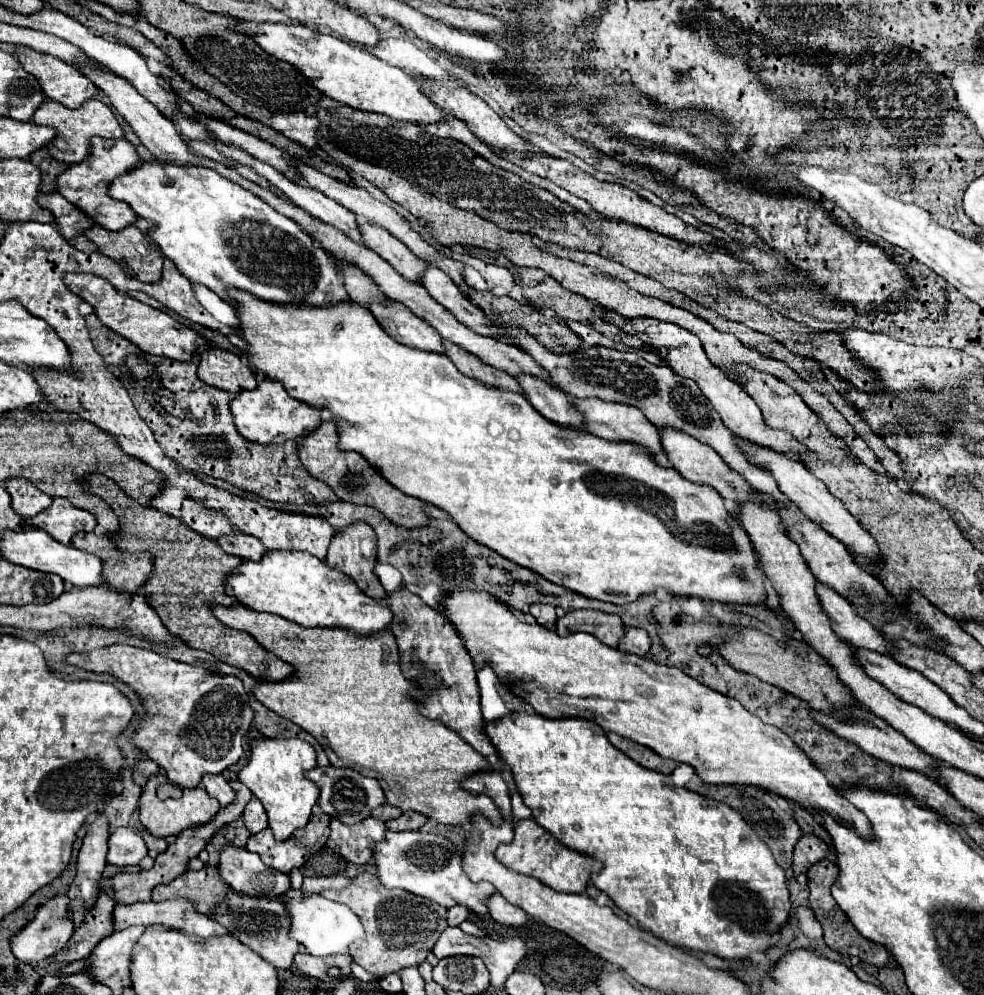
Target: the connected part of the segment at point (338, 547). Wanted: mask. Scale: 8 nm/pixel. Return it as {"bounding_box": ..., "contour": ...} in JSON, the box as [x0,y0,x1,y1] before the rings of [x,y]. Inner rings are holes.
{"bounding_box":[325,524,385,600],"contour":[[[351,524],[347,526],[343,532],[335,534],[331,546],[329,546],[329,552],[327,552],[327,558],[325,558],[327,566],[331,568],[337,568],[339,572],[347,574],[351,580],[355,580],[355,584],[371,598],[375,600],[381,600],[385,598],[385,590],[379,582],[379,578],[373,574],[373,566],[377,564],[377,538],[375,538],[375,532],[371,530],[371,526],[367,524]]]}

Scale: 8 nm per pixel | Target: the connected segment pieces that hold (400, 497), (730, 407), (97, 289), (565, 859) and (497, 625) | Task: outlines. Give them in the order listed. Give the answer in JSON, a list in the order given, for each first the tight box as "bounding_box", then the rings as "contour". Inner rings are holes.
[{"bounding_box":[297,420,429,528],"contour":[[[323,420],[315,430],[311,430],[303,442],[297,446],[299,452],[299,460],[303,464],[303,468],[317,480],[325,482],[327,486],[331,486],[331,490],[337,494],[339,500],[343,502],[353,502],[353,504],[367,504],[377,508],[385,518],[389,518],[395,524],[407,526],[407,528],[417,528],[429,522],[429,516],[423,512],[423,502],[417,498],[411,498],[407,494],[403,494],[401,490],[393,488],[387,480],[383,480],[383,476],[373,470],[367,460],[363,456],[359,456],[357,452],[341,452],[337,446],[337,430],[333,426],[333,422]]]},{"bounding_box":[605,312,805,460],"contour":[[[607,312],[605,322],[617,326],[619,330],[623,330],[625,334],[631,334],[631,336],[639,336],[643,340],[645,346],[657,350],[659,358],[681,378],[689,378],[693,382],[697,382],[697,386],[701,388],[701,392],[707,396],[707,400],[715,406],[715,410],[721,414],[721,420],[723,424],[739,438],[745,438],[753,444],[763,444],[765,448],[771,448],[775,452],[781,452],[781,454],[787,454],[789,458],[795,458],[799,460],[799,454],[805,454],[805,446],[801,446],[791,434],[783,432],[783,430],[775,430],[775,428],[769,428],[765,422],[763,422],[763,416],[761,416],[761,410],[759,406],[755,404],[755,400],[751,400],[751,396],[739,386],[735,384],[733,380],[729,380],[717,366],[711,364],[711,360],[705,356],[703,352],[703,346],[699,342],[697,336],[689,334],[687,330],[675,326],[675,324],[667,324],[667,322],[659,322],[659,320],[647,320],[647,318],[625,318],[625,316],[619,316],[615,312]]]},{"bounding_box":[63,274,207,362],"contour":[[[65,274],[63,282],[73,294],[77,294],[79,298],[83,298],[85,302],[89,302],[93,306],[93,312],[97,314],[97,318],[101,320],[103,326],[107,326],[115,334],[127,338],[129,342],[133,342],[135,346],[139,346],[147,354],[165,356],[165,358],[171,358],[171,360],[185,362],[187,358],[191,358],[195,354],[197,346],[207,344],[191,328],[185,328],[183,324],[175,322],[175,318],[167,316],[161,310],[155,310],[155,308],[151,308],[151,306],[147,306],[139,300],[133,300],[129,296],[119,294],[109,282],[105,282],[99,276],[93,276],[93,274]]]},{"bounding_box":[495,820,601,892],"contour":[[[519,820],[515,824],[515,838],[509,844],[501,844],[495,850],[495,856],[501,864],[505,864],[507,868],[519,872],[519,874],[527,874],[533,876],[537,880],[541,880],[543,884],[547,884],[553,890],[559,892],[585,892],[585,884],[589,880],[589,876],[593,872],[601,870],[601,862],[585,856],[577,850],[567,848],[565,844],[561,844],[551,832],[547,832],[545,828],[541,828],[537,822],[533,820]]]},{"bounding_box":[439,590,873,838],"contour":[[[451,590],[451,592],[443,598],[443,602],[441,602],[439,606],[443,608],[443,614],[447,616],[447,620],[455,626],[457,634],[463,638],[465,650],[471,654],[473,662],[475,662],[479,668],[483,668],[483,666],[493,668],[493,672],[497,674],[497,678],[499,678],[503,684],[507,684],[515,696],[523,698],[525,702],[531,702],[531,706],[533,706],[533,710],[535,710],[537,714],[547,716],[547,718],[587,718],[587,720],[593,720],[593,722],[599,724],[605,732],[615,732],[615,734],[619,734],[619,736],[623,736],[623,738],[635,740],[635,742],[639,742],[639,744],[643,744],[643,746],[655,750],[661,758],[671,758],[671,760],[677,760],[677,762],[691,764],[691,766],[695,768],[695,774],[697,774],[703,782],[709,782],[709,784],[751,784],[751,786],[757,786],[757,788],[763,788],[763,790],[771,790],[771,792],[775,792],[777,796],[783,796],[783,798],[787,798],[787,800],[791,800],[791,802],[797,802],[797,804],[807,806],[807,808],[821,808],[821,810],[829,812],[833,818],[845,820],[845,822],[851,824],[853,830],[855,830],[857,834],[861,834],[863,838],[871,838],[871,836],[873,836],[871,824],[867,822],[867,818],[865,818],[851,802],[847,802],[847,800],[829,784],[829,780],[825,778],[825,774],[823,774],[819,768],[813,766],[813,762],[805,756],[805,752],[799,750],[799,748],[791,742],[791,738],[787,738],[787,734],[783,734],[783,732],[777,730],[775,726],[769,726],[769,724],[761,722],[759,718],[751,716],[737,700],[727,698],[727,696],[723,696],[721,692],[711,690],[711,688],[699,684],[697,680],[693,680],[691,676],[687,676],[683,670],[679,670],[679,668],[669,668],[669,666],[657,664],[657,662],[653,662],[653,660],[649,660],[649,658],[635,656],[635,654],[633,654],[633,656],[631,656],[631,654],[623,654],[623,652],[619,652],[617,648],[609,648],[607,644],[599,642],[597,638],[593,638],[591,634],[585,634],[585,632],[575,632],[573,636],[565,636],[565,638],[563,638],[563,636],[557,636],[557,632],[547,630],[545,626],[539,626],[537,622],[525,622],[523,616],[531,616],[531,614],[523,614],[523,612],[511,610],[507,604],[495,600],[493,594],[483,592],[483,590]],[[557,644],[565,644],[565,646],[563,646],[561,650],[557,650]]]}]

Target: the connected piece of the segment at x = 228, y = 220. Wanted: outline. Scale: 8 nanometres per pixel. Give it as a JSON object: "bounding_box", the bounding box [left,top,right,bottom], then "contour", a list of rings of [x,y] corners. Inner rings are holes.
{"bounding_box":[107,160,351,306],"contour":[[[151,160],[139,162],[133,170],[123,176],[117,176],[107,194],[115,200],[121,200],[133,208],[137,218],[147,222],[147,234],[161,252],[177,266],[177,270],[187,276],[191,282],[203,284],[213,290],[217,296],[235,304],[227,294],[227,288],[239,288],[255,294],[267,302],[275,304],[297,304],[297,306],[329,306],[351,302],[345,288],[343,276],[323,248],[315,248],[315,242],[307,232],[299,228],[297,222],[275,212],[261,198],[241,188],[239,184],[223,178],[219,172],[205,166],[179,166],[171,162]]]}

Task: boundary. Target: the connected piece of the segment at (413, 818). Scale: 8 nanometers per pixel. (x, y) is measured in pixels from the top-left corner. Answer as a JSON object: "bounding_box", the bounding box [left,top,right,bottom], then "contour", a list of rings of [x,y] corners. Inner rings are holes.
{"bounding_box":[387,812,427,832],"contour":[[[403,812],[401,818],[389,820],[387,828],[393,832],[407,832],[407,830],[419,830],[427,822],[427,816],[419,812]]]}

